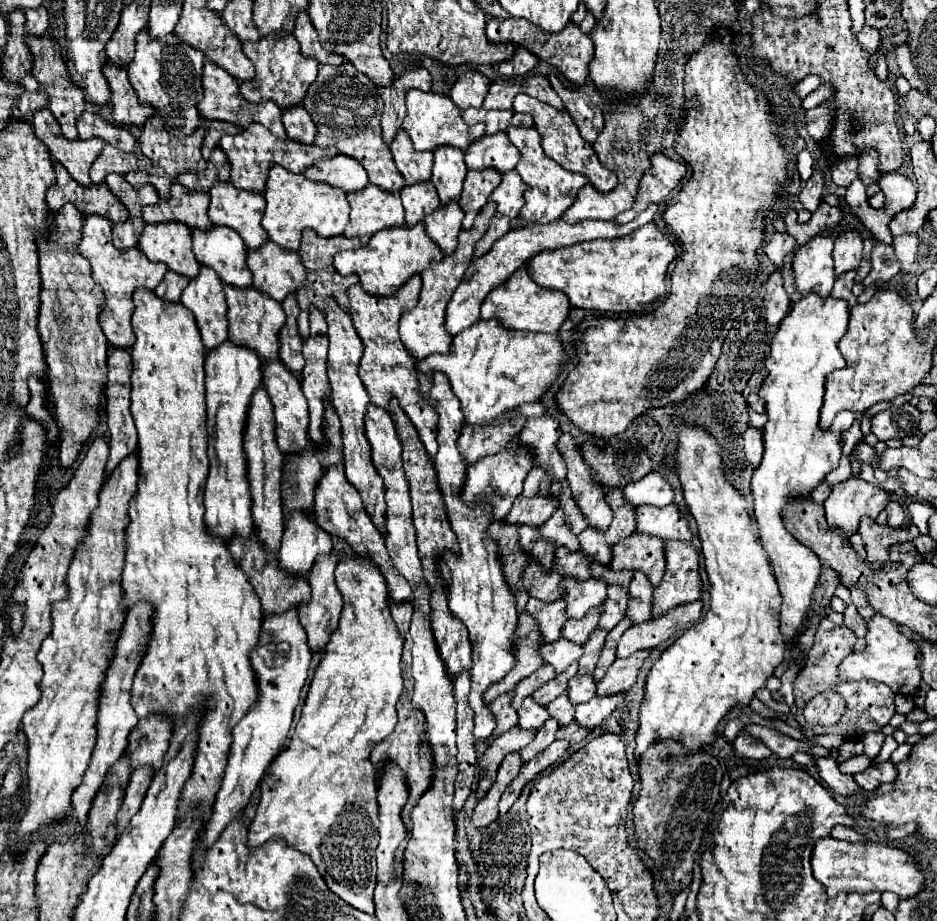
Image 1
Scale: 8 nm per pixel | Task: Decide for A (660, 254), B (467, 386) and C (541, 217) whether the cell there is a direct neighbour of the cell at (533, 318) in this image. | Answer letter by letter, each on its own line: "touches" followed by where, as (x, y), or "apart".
A: touches (547, 287)
B: touches (517, 330)
C: apart

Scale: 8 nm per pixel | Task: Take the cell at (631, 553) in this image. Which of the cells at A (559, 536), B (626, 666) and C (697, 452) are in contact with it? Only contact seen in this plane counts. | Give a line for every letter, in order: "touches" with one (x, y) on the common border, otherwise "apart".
A: apart
B: apart
C: apart

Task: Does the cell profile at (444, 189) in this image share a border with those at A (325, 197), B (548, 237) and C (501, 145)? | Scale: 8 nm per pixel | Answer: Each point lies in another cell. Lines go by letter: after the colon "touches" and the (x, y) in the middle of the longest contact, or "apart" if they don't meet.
A: apart
B: apart
C: touches (464, 162)

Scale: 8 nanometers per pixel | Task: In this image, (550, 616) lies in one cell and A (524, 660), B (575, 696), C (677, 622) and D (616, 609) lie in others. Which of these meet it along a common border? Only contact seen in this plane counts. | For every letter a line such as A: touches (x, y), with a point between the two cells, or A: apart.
A: touches (536, 622)
B: apart
C: apart
D: apart

